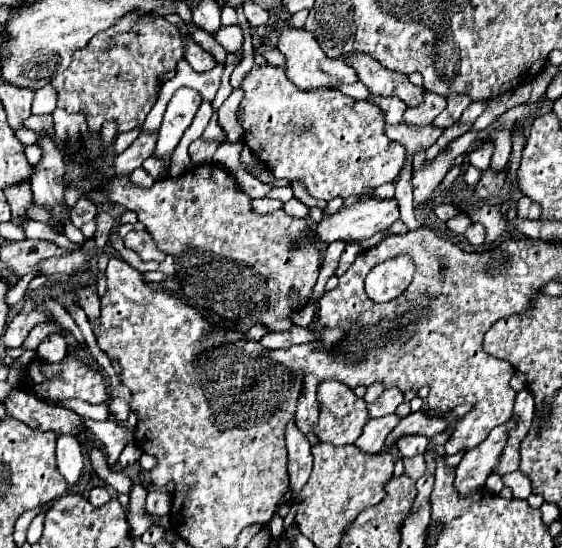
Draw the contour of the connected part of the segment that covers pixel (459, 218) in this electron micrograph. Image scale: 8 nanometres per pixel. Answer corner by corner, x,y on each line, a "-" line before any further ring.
456,214
454,218
450,218
450,220
446,222
446,226
448,226
448,230
452,230
452,232
456,232
456,234
464,234
466,228
470,226
470,220
468,220
468,216
464,216
464,214

